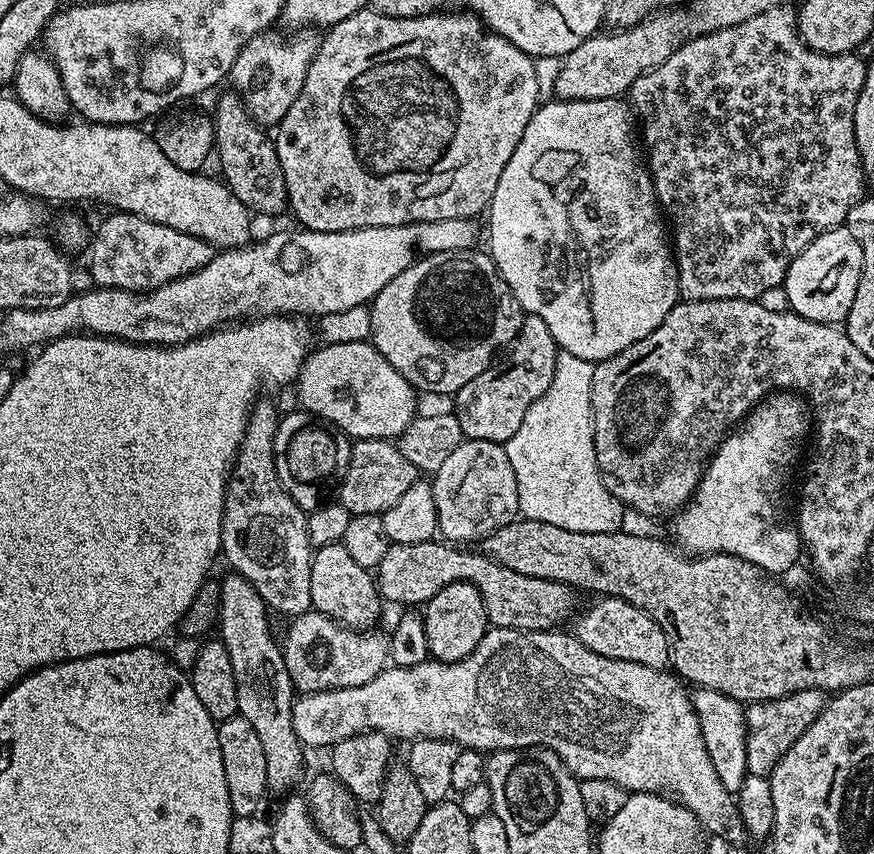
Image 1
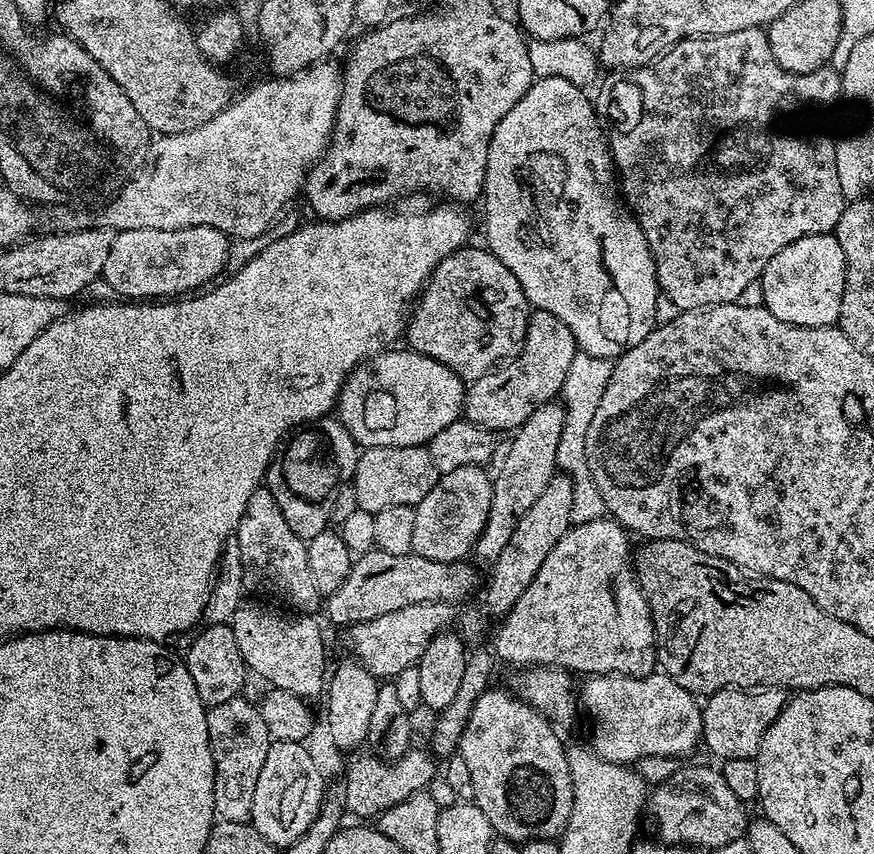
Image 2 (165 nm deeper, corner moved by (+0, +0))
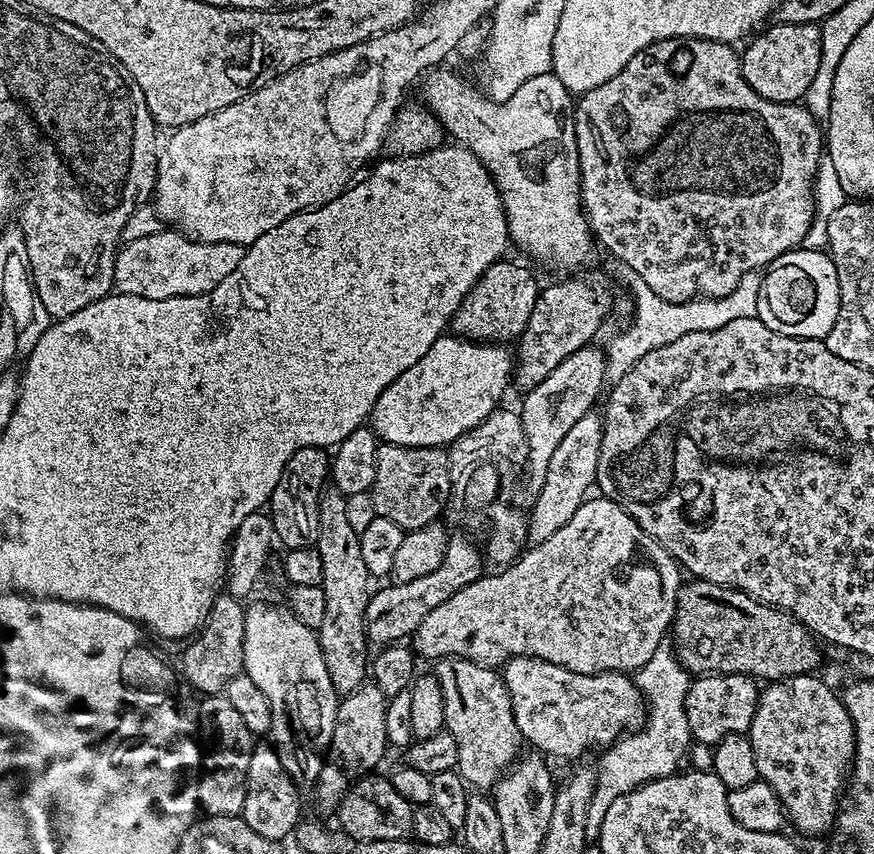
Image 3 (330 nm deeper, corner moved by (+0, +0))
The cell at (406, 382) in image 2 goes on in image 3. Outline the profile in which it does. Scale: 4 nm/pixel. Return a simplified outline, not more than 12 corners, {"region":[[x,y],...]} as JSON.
{"region":[[455,334],[372,407],[385,444],[450,446],[501,407],[514,356]]}

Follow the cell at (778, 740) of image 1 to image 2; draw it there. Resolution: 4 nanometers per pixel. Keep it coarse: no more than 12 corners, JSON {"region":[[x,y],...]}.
{"region":[[724,688],[703,705],[703,747],[751,760],[782,688]]}

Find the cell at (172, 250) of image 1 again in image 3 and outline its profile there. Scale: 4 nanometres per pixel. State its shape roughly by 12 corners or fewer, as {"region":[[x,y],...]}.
{"region":[[175,230],[117,251],[117,293],[155,300],[206,294],[245,245]]}

